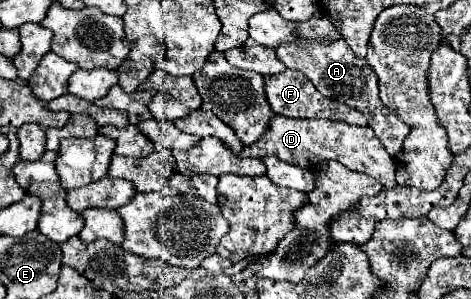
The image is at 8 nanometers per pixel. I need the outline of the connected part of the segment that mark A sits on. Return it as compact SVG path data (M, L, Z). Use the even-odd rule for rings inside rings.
M297 41L291 45L279 45L277 53L289 69L297 69L303 75L307 75L319 93L323 93L331 99L343 101L349 107L361 111L367 117L369 127L375 131L381 145L385 147L385 151L391 157L397 157L403 151L403 141L409 135L409 125L405 125L397 115L393 115L381 103L379 89L377 89L377 75L365 63L365 59L359 59L353 55L353 51L349 49L349 45L345 41L335 41L331 45L319 45L319 43L311 45L305 41Z

